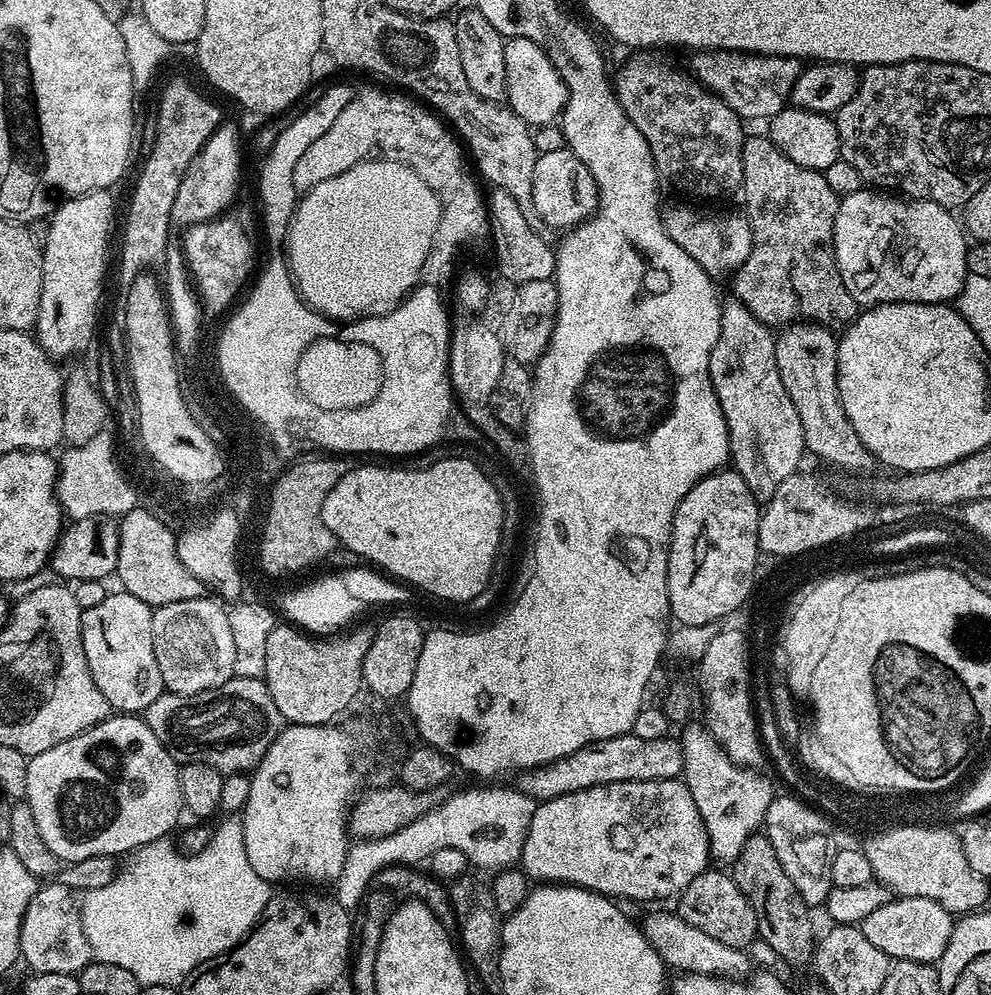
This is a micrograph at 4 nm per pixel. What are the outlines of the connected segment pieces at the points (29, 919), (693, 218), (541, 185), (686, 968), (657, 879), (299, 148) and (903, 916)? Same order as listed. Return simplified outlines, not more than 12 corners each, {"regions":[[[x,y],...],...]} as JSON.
{"regions":[[[37,889],[20,928],[32,972],[75,975],[93,959],[79,901]],[[686,204],[661,216],[668,237],[710,277],[733,275],[753,248],[745,215]],[[571,148],[534,162],[534,210],[553,230],[595,216],[600,188]],[[675,911],[642,921],[677,973],[744,978],[748,952],[725,946]],[[683,779],[537,803],[519,863],[621,901],[709,867]],[[332,84],[276,133],[260,168],[268,252],[297,195],[294,166],[354,98]],[[899,897],[860,929],[891,959],[934,964],[953,915]]]}

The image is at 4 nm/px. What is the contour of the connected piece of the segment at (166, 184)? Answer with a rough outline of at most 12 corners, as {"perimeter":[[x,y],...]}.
{"perimeter":[[186,81],[161,90],[134,180],[128,268],[165,255],[183,175],[221,121]]}

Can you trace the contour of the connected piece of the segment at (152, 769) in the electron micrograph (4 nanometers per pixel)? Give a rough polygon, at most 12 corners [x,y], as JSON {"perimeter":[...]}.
{"perimeter":[[136,714],[31,757],[61,862],[120,858],[180,820],[180,768]]}

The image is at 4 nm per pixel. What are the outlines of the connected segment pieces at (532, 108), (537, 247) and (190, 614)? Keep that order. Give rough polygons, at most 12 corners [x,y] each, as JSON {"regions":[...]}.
{"regions":[[[538,42],[506,50],[507,107],[530,126],[559,117],[568,85]],[[501,188],[486,196],[487,231],[513,285],[552,280],[553,245]],[[202,595],[153,611],[167,691],[233,679],[229,609]]]}

